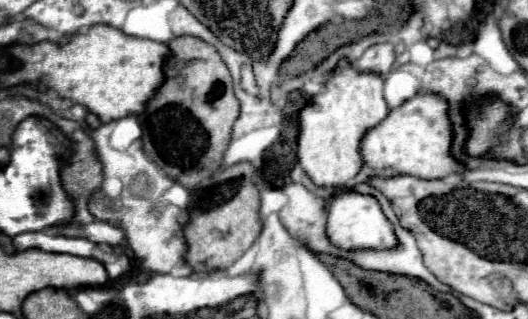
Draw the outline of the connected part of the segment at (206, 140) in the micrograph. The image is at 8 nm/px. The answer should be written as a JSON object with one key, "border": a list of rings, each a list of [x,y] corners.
{"border":[[[179,36],[169,44],[167,62],[163,62],[163,86],[147,102],[143,114],[139,114],[139,124],[143,128],[143,150],[145,154],[169,176],[175,178],[185,188],[195,188],[201,180],[211,178],[219,170],[221,156],[231,140],[231,126],[239,116],[239,102],[233,94],[231,74],[221,60],[215,46],[203,42],[195,36]]]}

